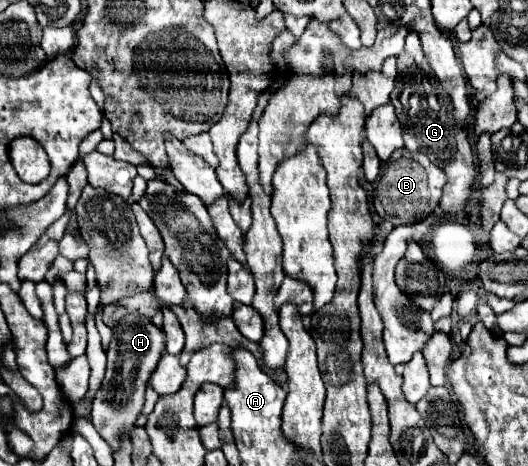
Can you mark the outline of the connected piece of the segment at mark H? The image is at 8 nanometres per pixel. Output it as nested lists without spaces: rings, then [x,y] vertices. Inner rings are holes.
[[[126,314],[120,324],[112,328],[112,332],[112,342],[106,348],[106,376],[92,402],[92,424],[98,434],[116,450],[120,446],[120,436],[130,434],[134,420],[144,406],[146,382],[150,380],[150,374],[156,370],[156,364],[164,352],[164,332],[156,328],[150,318],[140,314]]]

